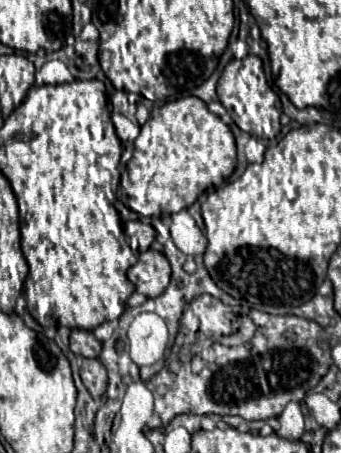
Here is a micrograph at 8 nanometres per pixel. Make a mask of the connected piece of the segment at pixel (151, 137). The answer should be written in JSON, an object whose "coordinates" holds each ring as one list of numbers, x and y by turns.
{"coordinates":[[196,96,180,98,180,100,174,100,174,102,168,102,168,104,160,106,160,108,154,108,154,110,150,112,150,120,142,126,140,136,134,141,134,154,132,154,132,158,130,158,130,162,128,162,120,178,120,187,123,194,121,195,121,201,125,206,144,217,159,217,164,214,174,214,174,212,180,212,180,210,192,206,192,204,196,202,196,198,198,198,206,188,210,188,210,186,222,186,224,180,228,180,228,178,232,176,234,168,236,168,236,144,234,144,234,136,232,136,230,128,228,128,216,114,212,114,200,98,196,98]]}

